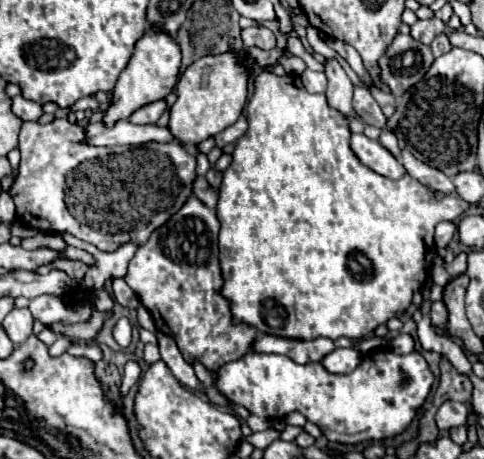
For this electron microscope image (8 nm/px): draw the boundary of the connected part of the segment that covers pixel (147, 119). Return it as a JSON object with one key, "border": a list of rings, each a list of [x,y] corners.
{"border":[[[156,100],[152,104],[146,104],[146,106],[138,108],[128,120],[132,124],[156,124],[156,120],[166,112],[166,108],[168,108],[166,100]]]}

